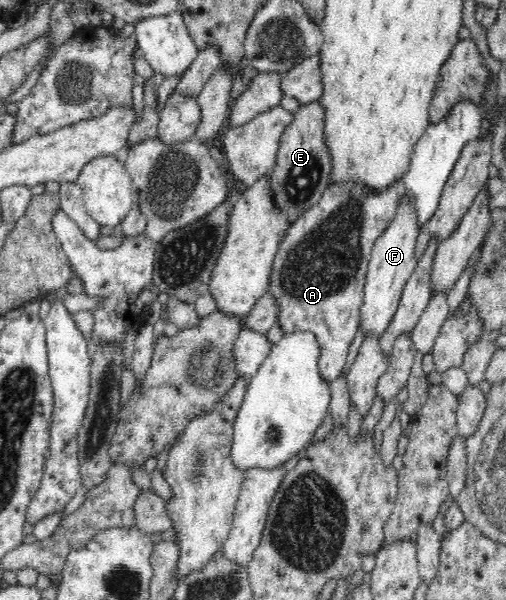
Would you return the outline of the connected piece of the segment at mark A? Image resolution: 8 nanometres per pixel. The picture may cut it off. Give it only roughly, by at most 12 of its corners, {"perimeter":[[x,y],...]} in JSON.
{"perimeter":[[400,183],[330,184],[269,276],[285,333],[319,341],[323,381],[357,332],[373,244]]}

